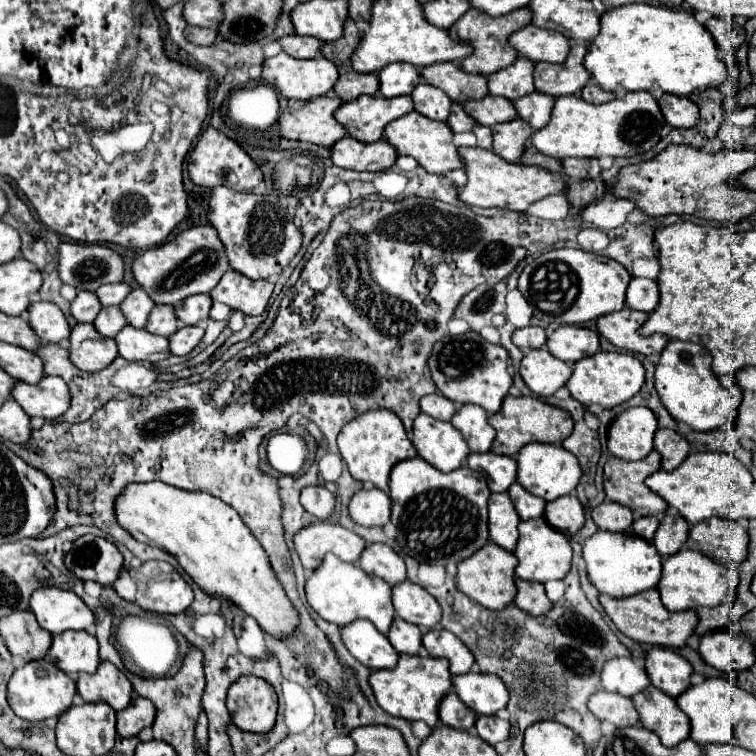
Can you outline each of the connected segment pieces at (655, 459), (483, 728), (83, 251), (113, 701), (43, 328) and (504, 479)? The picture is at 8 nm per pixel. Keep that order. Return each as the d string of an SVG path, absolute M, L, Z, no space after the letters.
M652 451L650 455L646 455L646 457L640 459L640 461L622 461L622 459L610 457L610 459L606 461L606 465L604 465L604 491L606 491L606 497L608 497L610 501L616 501L616 503L632 509L636 515L642 515L642 517L662 513L662 511L668 507L668 503L666 503L660 495L652 493L652 491L644 485L644 479L646 479L648 475L656 473L658 469L660 469L660 453L658 453L658 451Z
M492 715L492 717L478 717L474 729L480 735L480 739L484 739L490 745L496 745L496 743L508 739L510 723L498 719L496 715Z
M64 241L60 245L60 279L68 285L74 285L80 291L96 291L104 283L114 283L124 279L124 259L118 251L110 249L108 245L96 243L74 243Z
M102 661L92 675L80 673L76 689L86 703L104 701L114 711L124 709L132 701L132 685L128 677L118 671L110 661Z
M38 301L28 307L28 321L44 343L58 343L68 339L70 321L62 309L50 301Z
M470 453L468 467L486 473L490 491L506 491L516 481L516 459L508 455L488 453Z

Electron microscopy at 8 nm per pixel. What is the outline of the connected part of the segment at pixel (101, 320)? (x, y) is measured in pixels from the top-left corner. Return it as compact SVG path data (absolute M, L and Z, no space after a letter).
M104 307L98 313L94 325L100 331L100 335L114 337L126 325L126 319L124 319L124 313L118 307Z

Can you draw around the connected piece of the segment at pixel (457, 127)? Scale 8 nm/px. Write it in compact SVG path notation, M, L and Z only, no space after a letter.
M452 103L452 113L448 117L448 125L454 133L462 133L462 131L472 131L476 121L464 111L464 107L460 103Z

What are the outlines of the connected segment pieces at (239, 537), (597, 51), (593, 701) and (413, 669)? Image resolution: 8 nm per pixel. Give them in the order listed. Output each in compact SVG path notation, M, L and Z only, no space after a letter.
M162 481L130 483L126 491L116 497L114 515L122 529L136 541L158 547L176 557L180 567L212 597L226 597L238 603L246 615L274 635L292 635L298 623L298 611L288 601L276 575L272 575L270 561L236 511L220 499L172 487Z
M644 3L622 5L602 15L600 33L590 45L590 51L584 59L584 67L592 73L594 81L606 91L624 89L624 91L656 93L660 89L662 93L672 93L680 97L688 97L698 89L720 87L726 81L736 83L740 69L738 65L728 67L726 59L720 57L720 47L716 47L716 39L712 39L710 31L706 31L706 27L700 25L692 13L670 11L668 7L662 5L644 5Z
M604 689L596 691L590 697L588 709L600 721L608 721L608 723L612 723L616 727L628 727L628 725L638 723L638 713L636 713L632 701L628 697L622 697L618 693L608 693Z
M400 655L396 669L372 671L368 679L378 705L394 715L404 717L408 721L426 721L428 727L436 727L438 723L438 703L452 689L450 671L446 659L420 657L420 655Z

